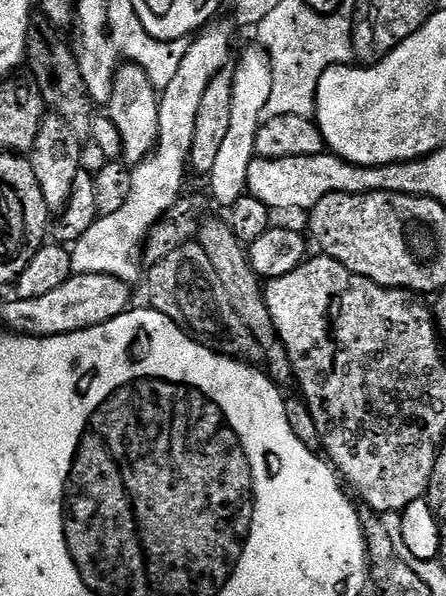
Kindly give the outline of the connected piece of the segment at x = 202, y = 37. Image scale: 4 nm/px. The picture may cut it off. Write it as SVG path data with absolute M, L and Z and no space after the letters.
M211 23L190 40L188 54L180 62L180 70L168 86L161 89L158 102L158 143L153 152L133 165L130 177L132 190L128 190L128 202L116 210L116 214L99 216L98 221L69 249L71 270L74 274L106 274L128 285L137 285L138 264L142 245L152 226L183 195L182 183L188 173L188 161L192 150L192 138L196 130L196 110L204 99L208 82L227 67L230 58L230 28L226 24Z

